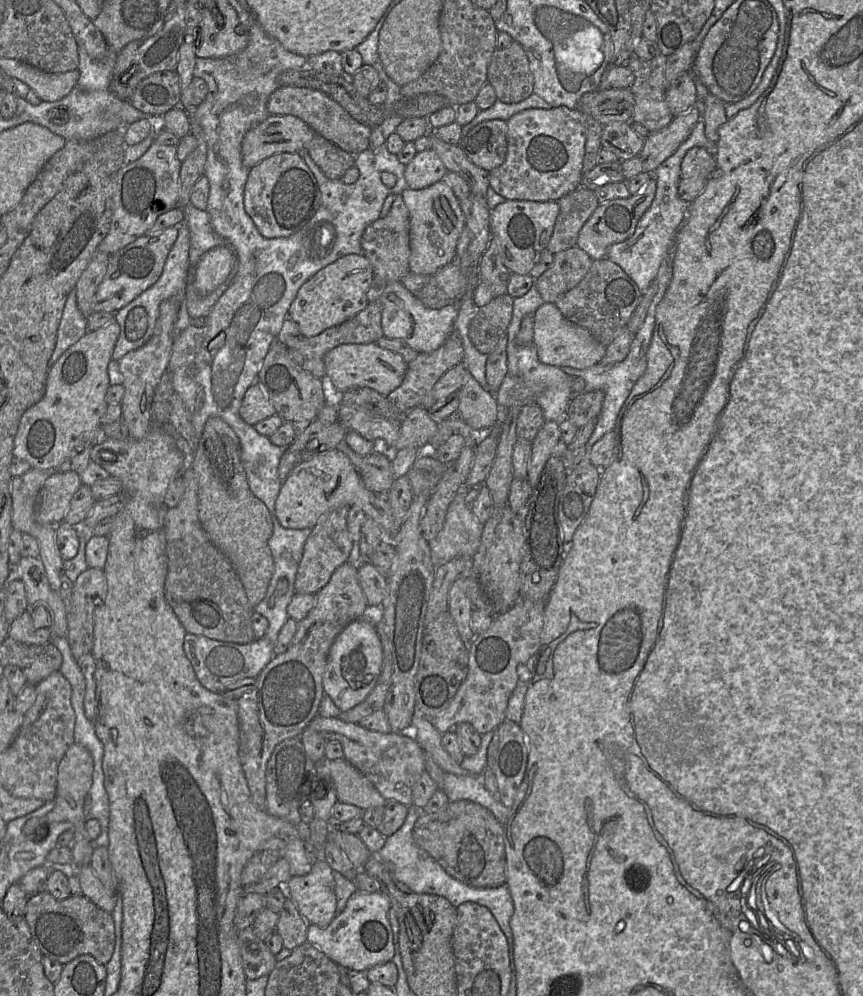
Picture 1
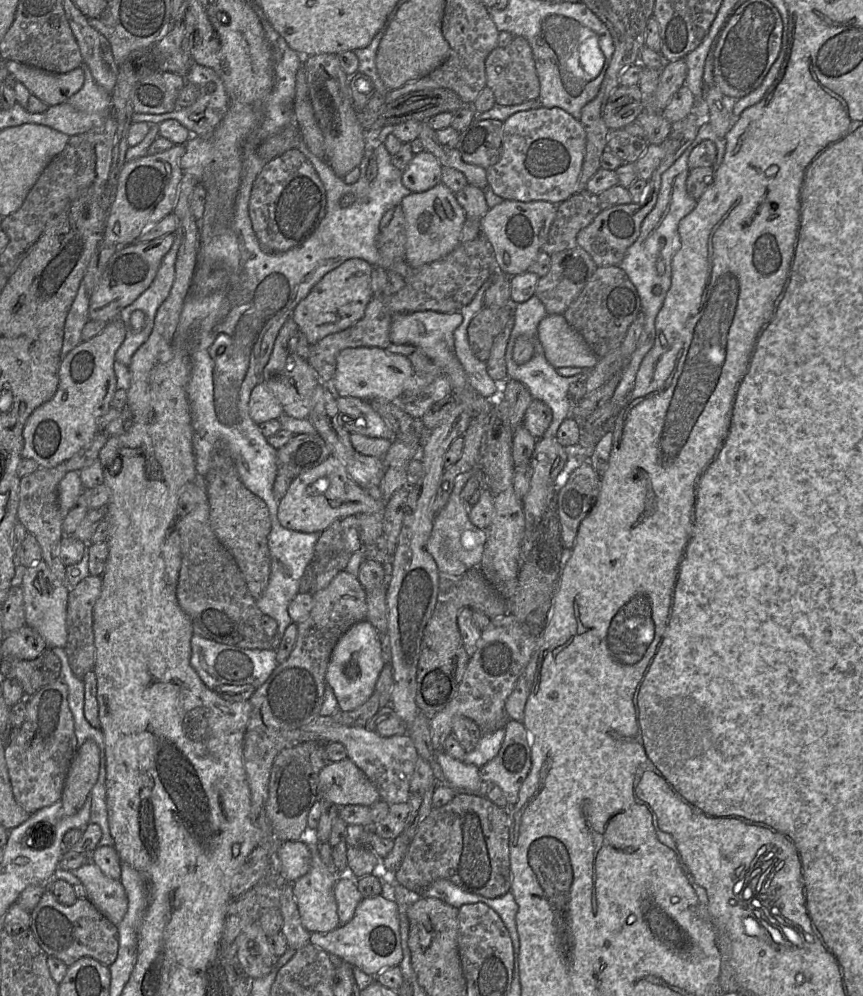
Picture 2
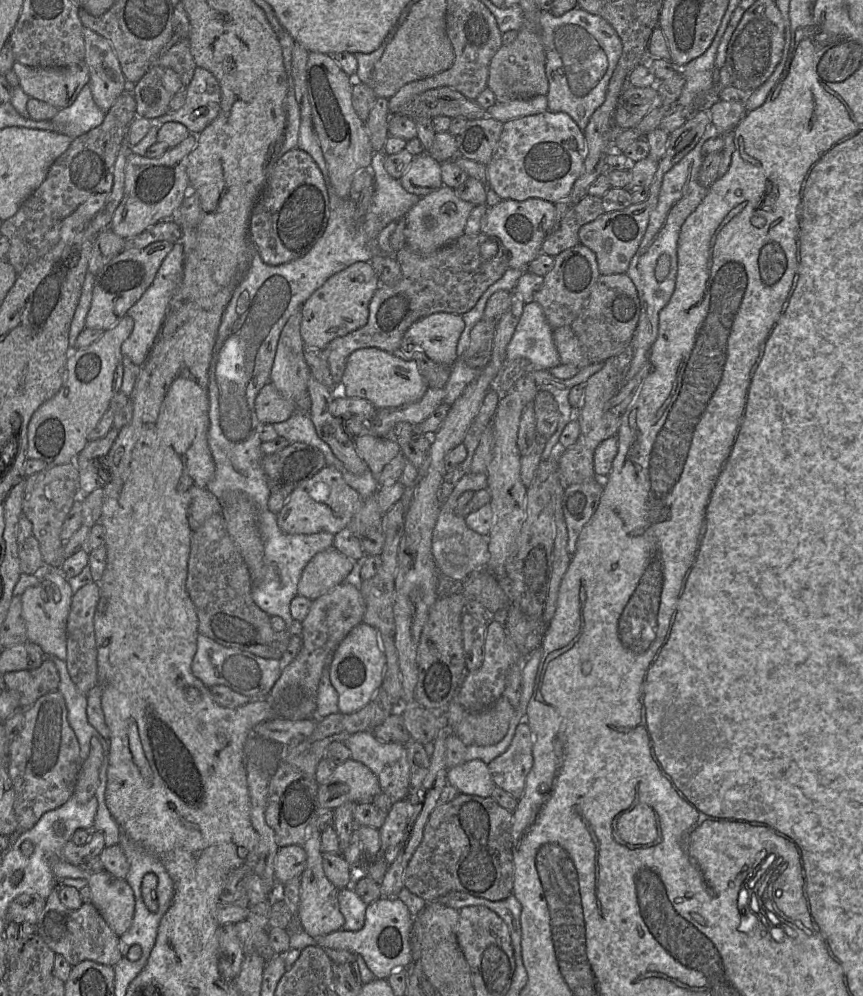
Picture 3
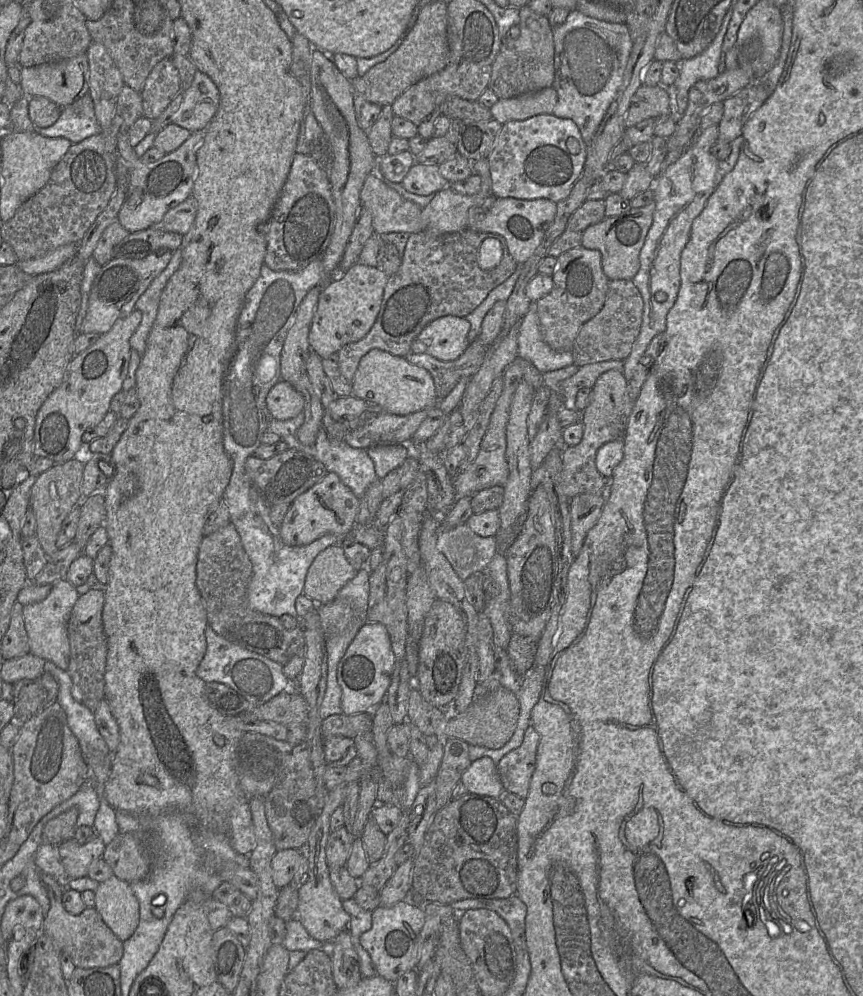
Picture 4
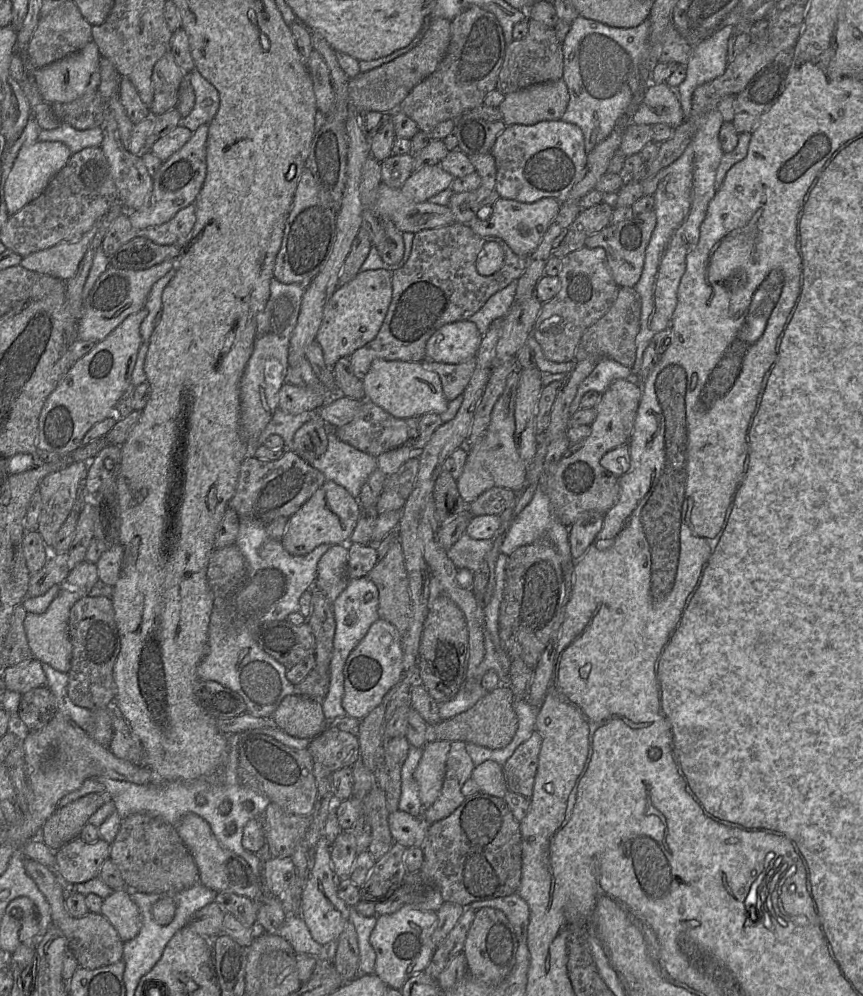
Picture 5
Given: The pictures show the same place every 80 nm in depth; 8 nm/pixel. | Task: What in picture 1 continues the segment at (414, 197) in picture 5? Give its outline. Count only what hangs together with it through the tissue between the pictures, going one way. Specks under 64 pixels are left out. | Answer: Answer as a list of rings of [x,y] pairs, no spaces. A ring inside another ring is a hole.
[[[428,149],[415,154],[404,175],[409,188],[419,190],[442,180],[447,171],[437,153]]]

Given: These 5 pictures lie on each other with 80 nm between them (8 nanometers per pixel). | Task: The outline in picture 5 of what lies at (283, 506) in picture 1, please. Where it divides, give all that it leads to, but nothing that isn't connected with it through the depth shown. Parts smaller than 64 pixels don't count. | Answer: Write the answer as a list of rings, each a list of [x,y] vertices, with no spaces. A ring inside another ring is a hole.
[[[326,480],[302,507],[288,518],[281,543],[293,556],[305,556],[322,544],[343,545],[349,541],[361,514],[358,499],[337,483]]]

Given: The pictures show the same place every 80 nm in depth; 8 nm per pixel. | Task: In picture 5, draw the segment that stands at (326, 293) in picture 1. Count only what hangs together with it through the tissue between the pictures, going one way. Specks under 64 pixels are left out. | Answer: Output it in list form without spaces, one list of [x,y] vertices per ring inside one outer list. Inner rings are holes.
[[[386,269],[359,271],[351,281],[334,291],[323,309],[322,322],[315,337],[328,368],[376,337],[391,303],[392,273]]]

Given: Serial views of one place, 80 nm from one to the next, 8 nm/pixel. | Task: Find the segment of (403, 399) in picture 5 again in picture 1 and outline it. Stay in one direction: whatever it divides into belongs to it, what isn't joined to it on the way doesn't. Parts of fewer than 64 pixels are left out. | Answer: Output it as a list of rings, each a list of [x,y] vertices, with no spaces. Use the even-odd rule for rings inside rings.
[[[376,343],[339,345],[325,354],[324,364],[325,382],[335,397],[360,387],[370,388],[386,397],[400,386],[408,368],[400,354],[382,349]]]

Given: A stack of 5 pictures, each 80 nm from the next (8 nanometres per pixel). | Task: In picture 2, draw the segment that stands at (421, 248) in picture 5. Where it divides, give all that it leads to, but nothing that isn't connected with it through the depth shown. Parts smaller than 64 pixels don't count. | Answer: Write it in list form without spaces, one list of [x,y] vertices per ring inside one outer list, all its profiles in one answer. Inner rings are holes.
[[[479,235],[471,241],[460,242],[443,258],[413,268],[404,279],[404,288],[397,293],[390,296],[384,296],[382,292],[374,295],[365,309],[364,316],[354,325],[310,345],[307,362],[314,369],[320,381],[330,386],[336,371],[337,356],[343,349],[358,347],[386,349],[391,343],[390,327],[395,316],[420,311],[458,313],[473,300],[480,287],[497,272],[498,264],[493,248],[485,236]]]

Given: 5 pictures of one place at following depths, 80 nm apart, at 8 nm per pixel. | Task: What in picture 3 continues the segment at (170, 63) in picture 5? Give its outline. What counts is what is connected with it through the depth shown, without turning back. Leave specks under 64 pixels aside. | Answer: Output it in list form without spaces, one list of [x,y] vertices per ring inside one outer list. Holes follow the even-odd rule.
[[[153,65],[129,89],[136,101],[137,117],[155,119],[169,112],[169,104],[183,84],[172,69]]]

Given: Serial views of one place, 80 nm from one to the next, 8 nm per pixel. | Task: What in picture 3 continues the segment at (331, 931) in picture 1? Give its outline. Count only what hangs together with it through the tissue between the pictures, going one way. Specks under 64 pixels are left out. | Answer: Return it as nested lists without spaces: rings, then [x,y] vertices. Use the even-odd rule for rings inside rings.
[[[381,896],[374,902],[367,904],[365,923],[360,930],[339,929],[313,938],[316,939],[316,944],[319,947],[348,950],[355,955],[362,956],[375,978],[387,979],[393,971],[407,969],[409,966],[413,921],[414,917],[400,899]]]

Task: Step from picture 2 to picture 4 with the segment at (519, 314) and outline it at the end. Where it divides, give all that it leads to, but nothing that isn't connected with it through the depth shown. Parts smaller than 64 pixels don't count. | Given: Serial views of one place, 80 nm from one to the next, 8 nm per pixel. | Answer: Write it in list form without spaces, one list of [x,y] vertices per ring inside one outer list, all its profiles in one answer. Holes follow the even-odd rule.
[[[535,303],[521,319],[517,342],[517,357],[531,362],[540,373],[574,364],[572,352],[555,351],[543,340]]]

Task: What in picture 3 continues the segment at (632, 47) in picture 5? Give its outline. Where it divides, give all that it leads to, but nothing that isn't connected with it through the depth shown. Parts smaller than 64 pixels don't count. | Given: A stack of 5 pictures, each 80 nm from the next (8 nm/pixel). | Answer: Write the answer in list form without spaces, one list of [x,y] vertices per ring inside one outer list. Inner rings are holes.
[[[579,6],[561,16],[540,12],[545,49],[548,110],[568,114],[584,131],[594,111],[604,102],[608,84],[622,53],[622,42],[602,17]]]

